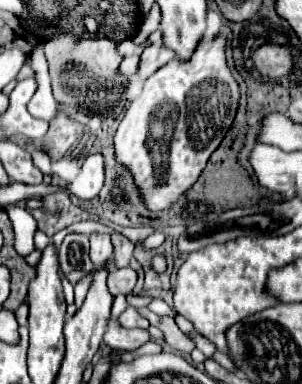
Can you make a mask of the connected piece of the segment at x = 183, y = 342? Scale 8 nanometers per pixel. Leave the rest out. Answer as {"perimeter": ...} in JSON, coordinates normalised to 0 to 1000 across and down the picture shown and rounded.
{"perimeter":[[[477,799],[477,805],[457,805],[457,810],[464,810],[470,826],[483,826],[483,831],[497,836],[497,846],[517,846],[523,857],[543,862],[550,893],[556,893],[570,909],[583,909],[583,914],[596,914],[596,919],[623,919],[623,924],[636,919],[636,909],[649,904],[642,888],[623,883],[623,878],[589,857],[589,846],[576,841],[576,831],[563,831],[563,826],[530,826],[530,820],[490,810],[483,799]]]}

